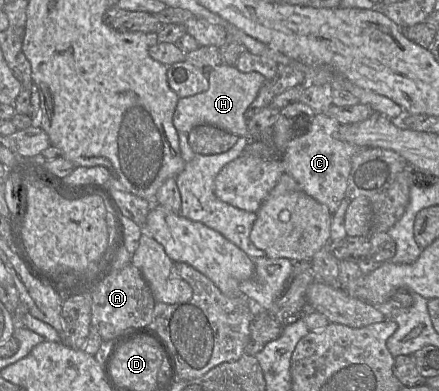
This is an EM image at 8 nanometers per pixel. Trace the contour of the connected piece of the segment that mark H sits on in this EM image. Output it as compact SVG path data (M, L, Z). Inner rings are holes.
M221 64L208 74L207 91L179 98L173 115L173 124L178 132L189 133L199 125L211 125L238 137L248 136L248 120L245 112L255 100L266 78L258 72L243 73L236 66Z

